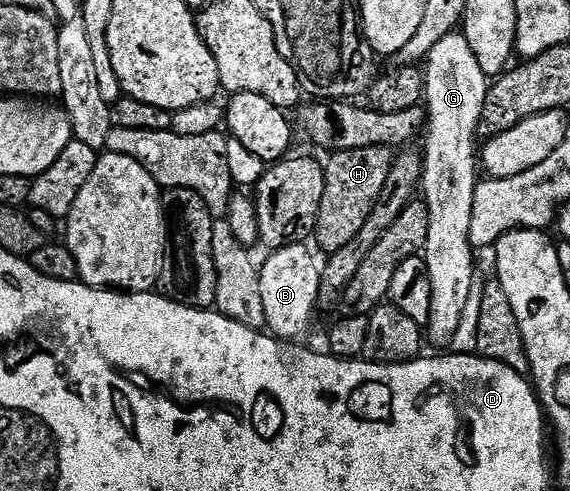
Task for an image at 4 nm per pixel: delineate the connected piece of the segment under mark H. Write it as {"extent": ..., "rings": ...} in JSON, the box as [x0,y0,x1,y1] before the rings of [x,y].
{"extent":[315,145,394,255],"rings":[[[376,145],[355,151],[334,153],[324,162],[325,186],[323,187],[323,203],[319,203],[319,215],[315,238],[317,245],[325,255],[330,255],[346,246],[355,235],[362,230],[363,223],[371,215],[371,209],[383,191],[389,169],[393,165],[394,150]]]}

